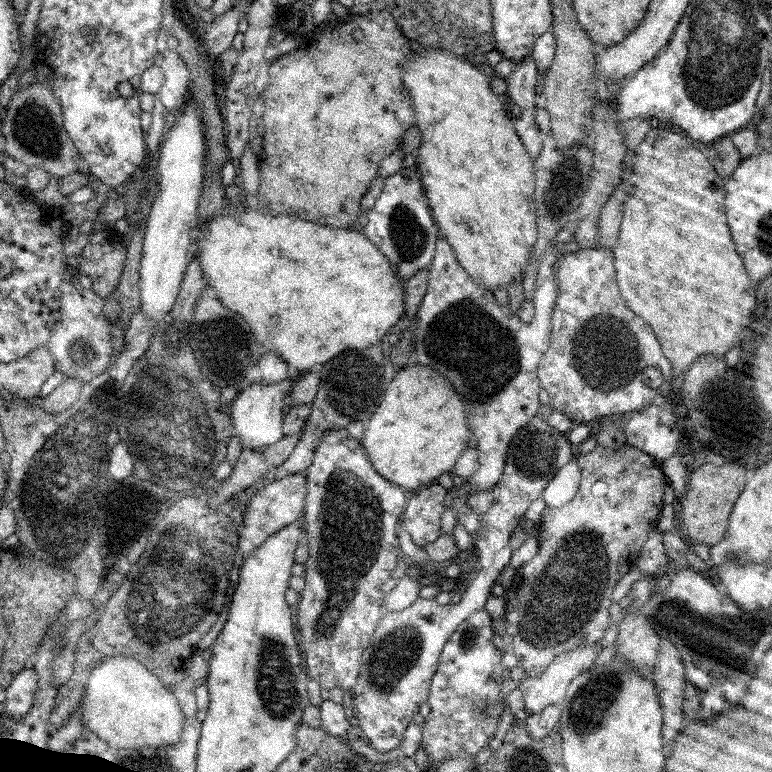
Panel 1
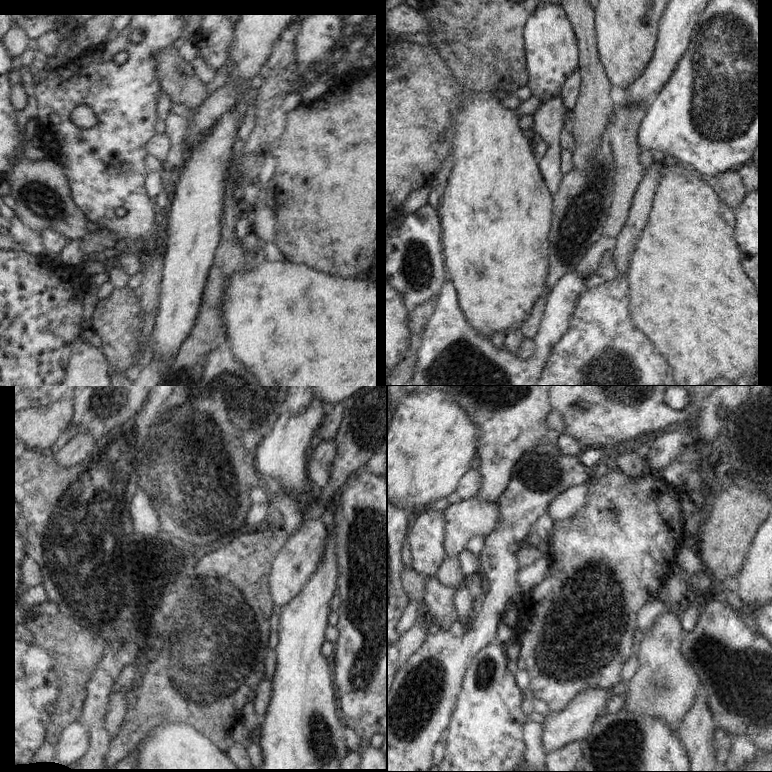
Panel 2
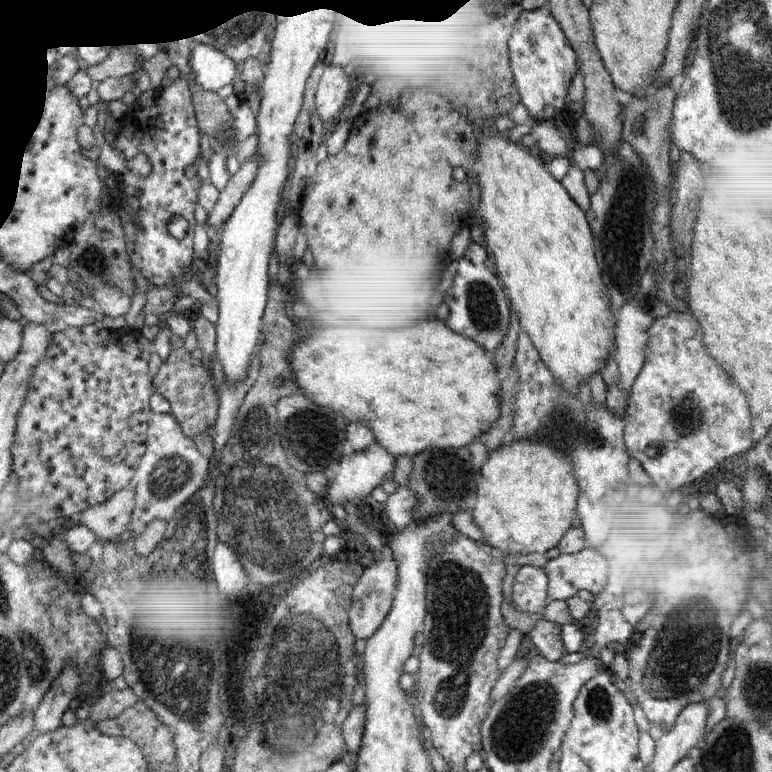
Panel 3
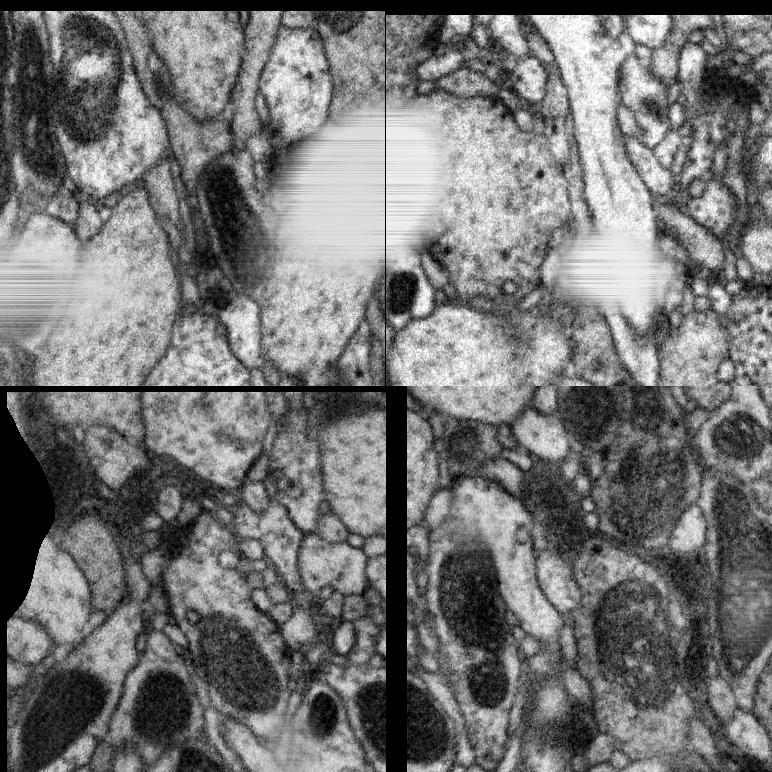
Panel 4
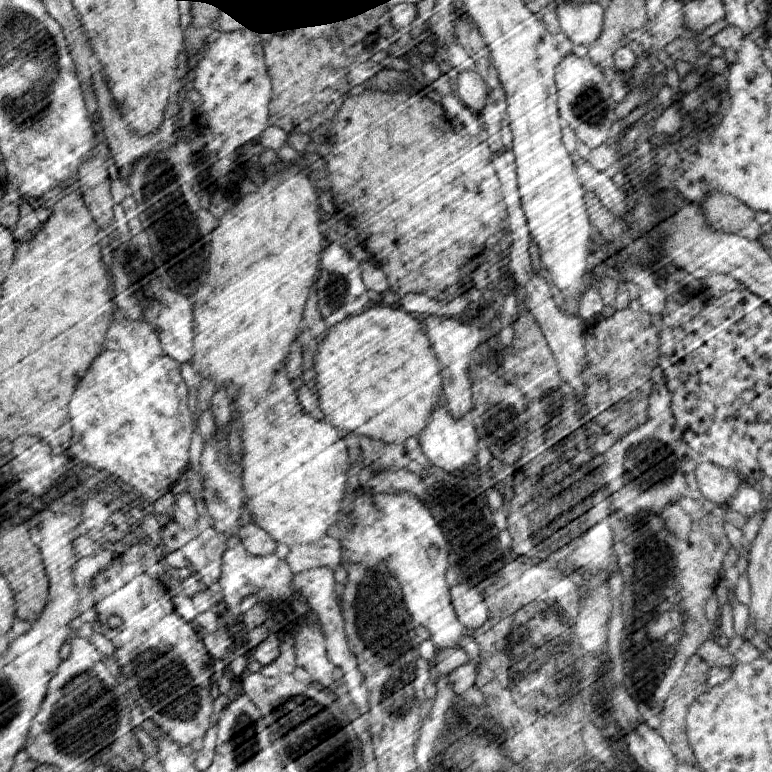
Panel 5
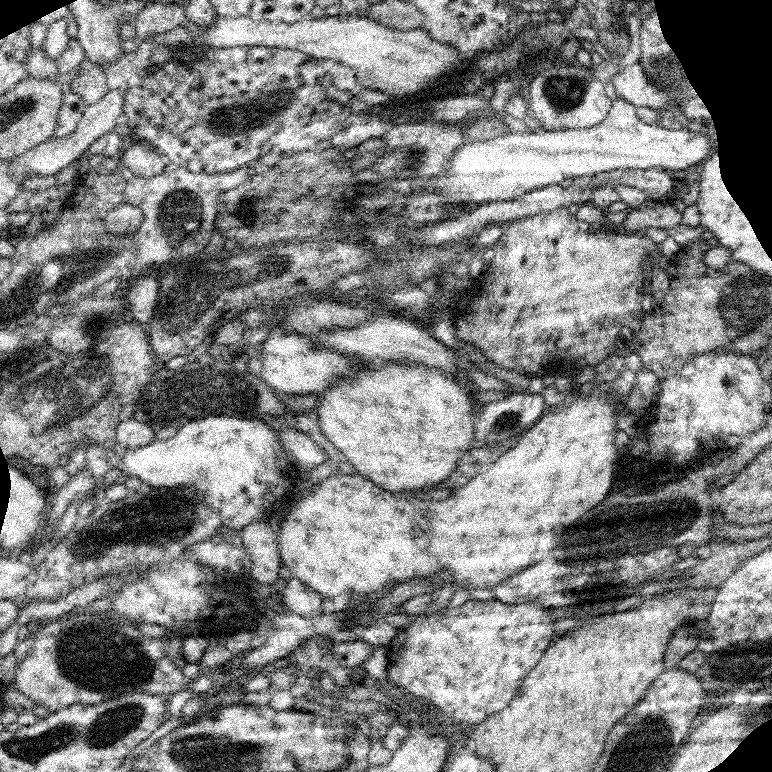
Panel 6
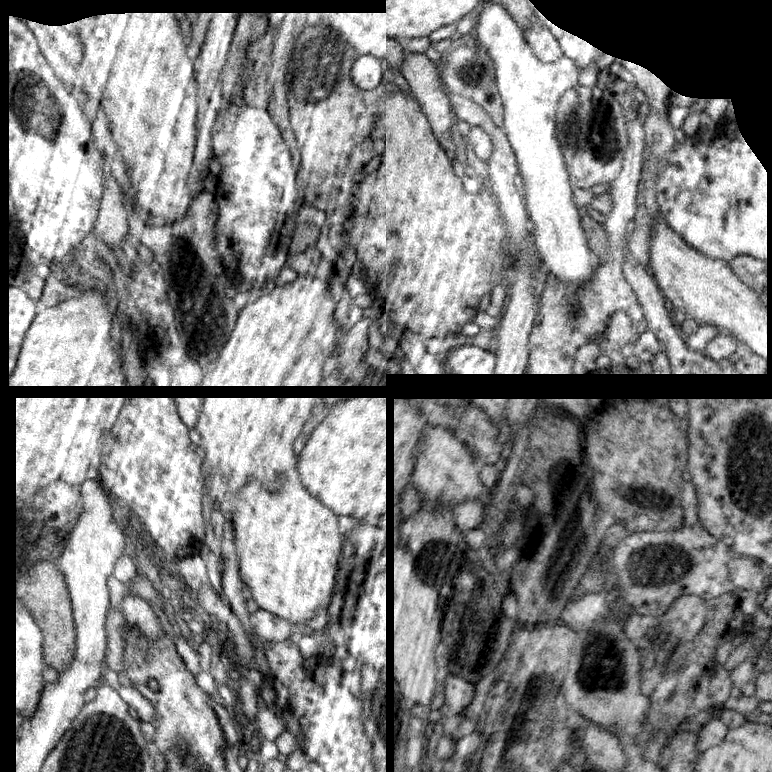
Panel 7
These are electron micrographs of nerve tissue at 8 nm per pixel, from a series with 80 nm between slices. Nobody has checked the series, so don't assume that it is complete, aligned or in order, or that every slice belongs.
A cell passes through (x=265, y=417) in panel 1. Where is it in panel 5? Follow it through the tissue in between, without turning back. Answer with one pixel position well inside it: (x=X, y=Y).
(x=453, y=444)

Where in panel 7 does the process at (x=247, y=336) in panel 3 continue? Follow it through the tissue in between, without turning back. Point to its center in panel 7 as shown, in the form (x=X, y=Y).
(x=528, y=89)

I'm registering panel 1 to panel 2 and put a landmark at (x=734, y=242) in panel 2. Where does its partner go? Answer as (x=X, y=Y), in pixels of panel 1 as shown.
(x=727, y=219)

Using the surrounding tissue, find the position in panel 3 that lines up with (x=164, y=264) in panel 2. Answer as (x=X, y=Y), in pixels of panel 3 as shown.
(x=214, y=328)

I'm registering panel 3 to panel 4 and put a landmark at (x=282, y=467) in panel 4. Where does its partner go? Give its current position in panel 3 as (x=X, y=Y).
(x=617, y=481)

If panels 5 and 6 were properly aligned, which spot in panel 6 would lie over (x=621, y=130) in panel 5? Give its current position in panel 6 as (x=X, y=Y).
(x=528, y=71)

